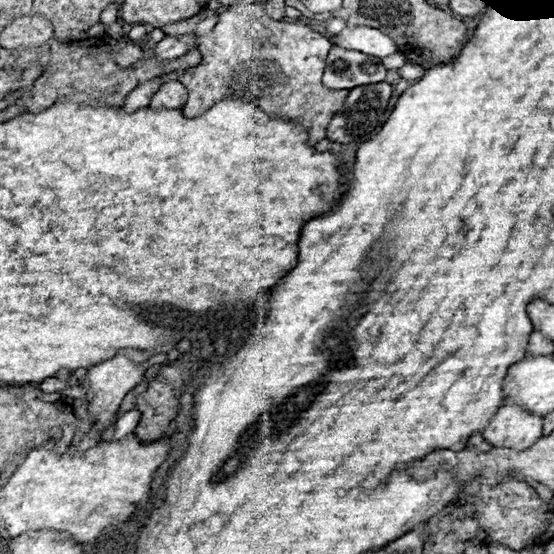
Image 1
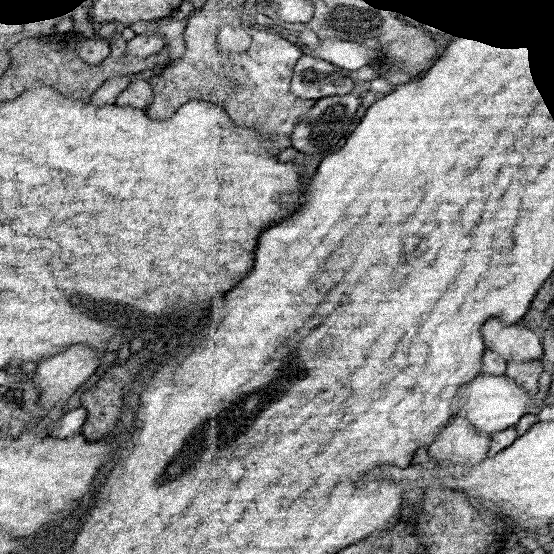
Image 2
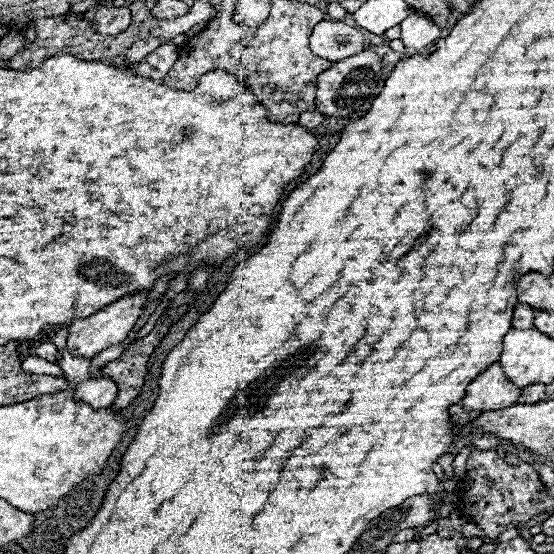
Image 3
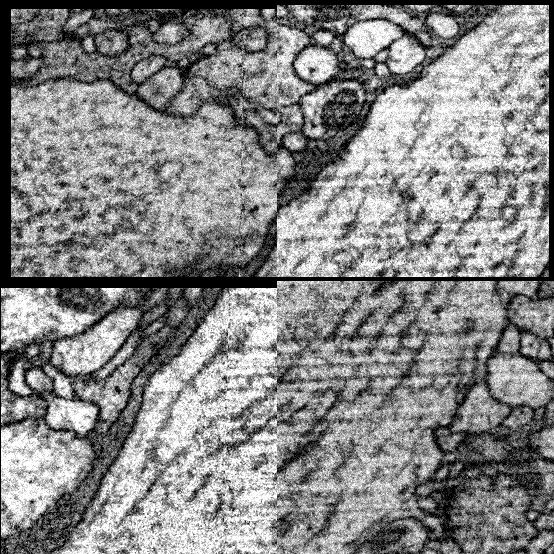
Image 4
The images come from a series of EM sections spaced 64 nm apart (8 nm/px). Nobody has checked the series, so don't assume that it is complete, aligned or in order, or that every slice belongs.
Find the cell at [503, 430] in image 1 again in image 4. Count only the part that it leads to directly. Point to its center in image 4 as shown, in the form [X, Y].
[480, 413]

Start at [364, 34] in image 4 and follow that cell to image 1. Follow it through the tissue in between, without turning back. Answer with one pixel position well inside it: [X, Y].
[355, 37]

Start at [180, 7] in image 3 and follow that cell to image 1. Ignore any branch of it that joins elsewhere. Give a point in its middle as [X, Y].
[170, 50]

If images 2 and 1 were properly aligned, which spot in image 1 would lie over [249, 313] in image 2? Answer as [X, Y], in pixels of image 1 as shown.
[296, 305]

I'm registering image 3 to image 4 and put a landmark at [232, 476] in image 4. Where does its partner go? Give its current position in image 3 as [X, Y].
[249, 448]

